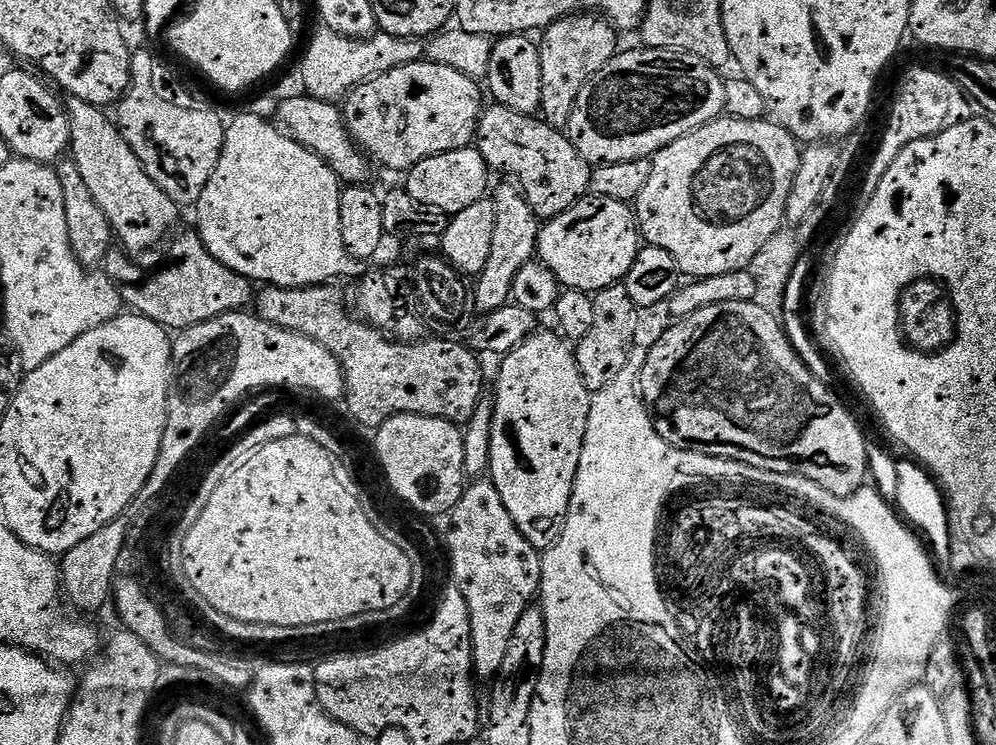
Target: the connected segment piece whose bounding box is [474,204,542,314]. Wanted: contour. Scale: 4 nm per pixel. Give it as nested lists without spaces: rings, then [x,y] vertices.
[[[496,204],[494,246],[490,246],[490,258],[474,280],[474,304],[476,300],[476,308],[480,314],[498,311],[509,303],[512,283],[518,270],[522,270],[522,266],[526,266],[526,262],[530,262],[537,255],[536,243],[540,241],[541,227],[541,221],[532,213],[529,205],[513,210],[507,204]]]

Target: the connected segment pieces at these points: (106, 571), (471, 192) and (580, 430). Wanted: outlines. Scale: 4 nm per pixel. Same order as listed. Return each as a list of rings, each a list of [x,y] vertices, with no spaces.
[[[127,519],[114,520],[62,556],[58,564],[62,592],[73,609],[81,608],[76,610],[84,614],[92,614],[88,612],[96,612],[104,603],[109,603],[113,595],[114,581],[118,576],[119,555],[122,554],[126,542],[128,525]]]
[[[469,146],[462,150],[450,150],[446,154],[427,156],[418,162],[407,173],[406,191],[422,208],[455,214],[489,195],[488,176],[490,169],[482,154],[475,146]]]
[[[537,331],[503,357],[492,406],[488,471],[518,530],[541,550],[551,548],[564,528],[593,398],[580,377],[575,351],[553,332]]]

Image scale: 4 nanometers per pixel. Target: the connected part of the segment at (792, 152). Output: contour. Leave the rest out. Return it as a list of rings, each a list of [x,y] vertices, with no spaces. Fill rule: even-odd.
[[[771,119],[711,120],[651,157],[650,182],[634,202],[641,237],[651,247],[666,250],[688,278],[747,269],[762,246],[785,227],[787,198],[798,174],[801,153],[801,145],[794,137]]]

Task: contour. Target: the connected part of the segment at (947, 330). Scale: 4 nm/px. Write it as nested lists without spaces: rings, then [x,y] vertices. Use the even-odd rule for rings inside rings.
[[[912,276],[912,280],[898,286],[896,336],[900,336],[900,344],[904,344],[908,352],[916,352],[916,356],[924,356],[924,360],[936,360],[940,352],[956,348],[956,340],[960,340],[960,316],[950,296],[951,289],[952,284],[948,284],[944,276]],[[940,336],[948,336],[948,340],[940,340]]]

